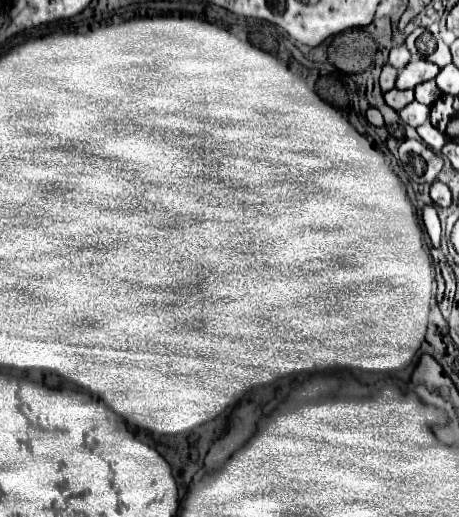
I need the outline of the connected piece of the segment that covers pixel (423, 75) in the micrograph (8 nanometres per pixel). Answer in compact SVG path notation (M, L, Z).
M412 60L410 64L406 64L406 68L402 68L398 72L396 78L396 88L398 90L408 90L408 88L416 88L418 84L436 78L436 74L440 72L440 68L436 64L430 64L426 60Z

